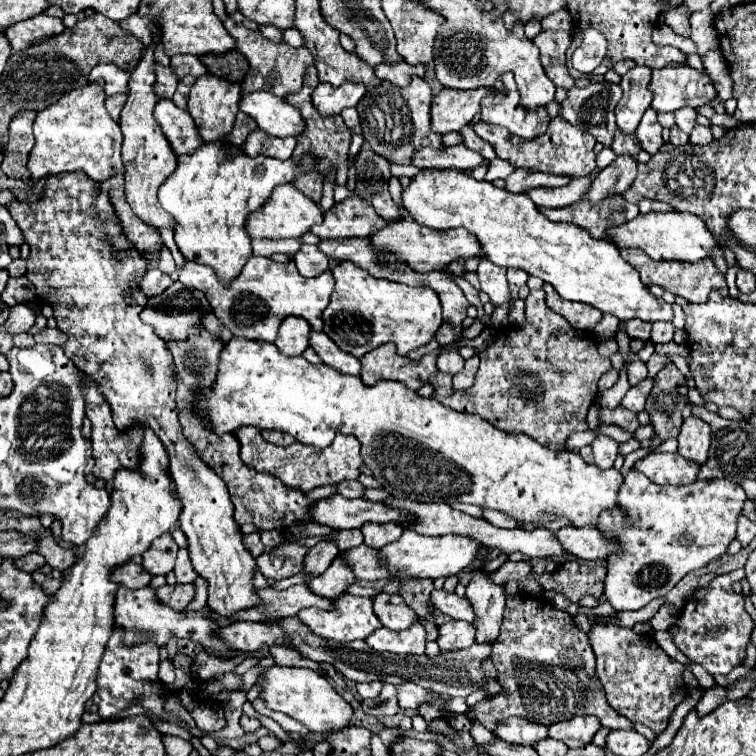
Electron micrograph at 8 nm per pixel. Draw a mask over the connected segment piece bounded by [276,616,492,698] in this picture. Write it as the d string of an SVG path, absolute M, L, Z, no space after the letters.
M290 616L288 620L276 620L276 624L288 634L290 644L300 650L302 656L308 656L314 662L328 662L334 668L338 668L348 680L360 684L360 682L390 682L390 684L404 684L414 682L426 690L434 690L442 696L468 696L474 688L478 688L484 682L480 662L490 656L492 644L472 644L470 648L456 650L456 652L440 652L434 658L422 656L396 656L388 652L376 652L372 650L364 640L354 640L352 644L336 644L330 640L320 640L314 632L308 632L304 624L300 624L298 616Z

